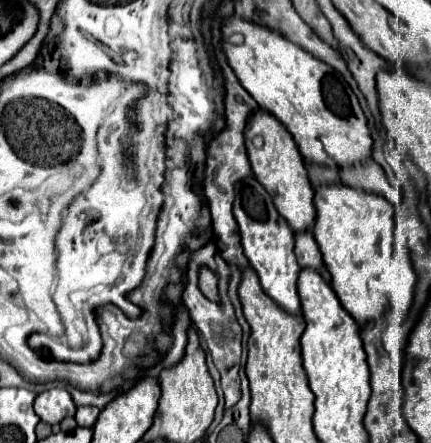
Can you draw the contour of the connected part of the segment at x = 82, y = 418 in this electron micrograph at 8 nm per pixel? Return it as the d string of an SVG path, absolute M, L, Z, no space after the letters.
M77 407L75 419L77 419L79 427L93 427L97 415L99 415L99 409L97 407Z

